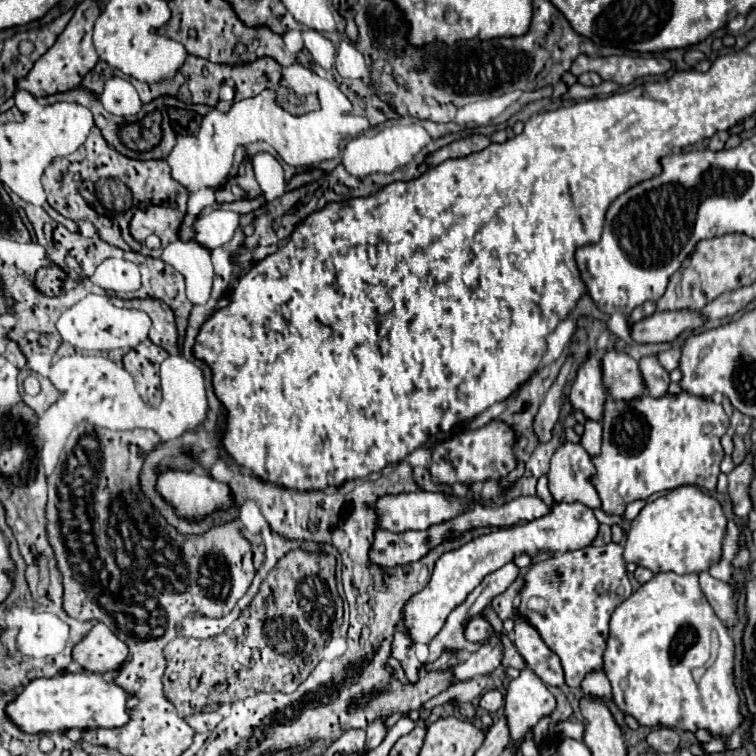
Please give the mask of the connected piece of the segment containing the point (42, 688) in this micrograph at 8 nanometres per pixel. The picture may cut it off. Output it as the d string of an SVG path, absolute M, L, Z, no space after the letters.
M67 673L67 675L57 675L57 677L39 677L39 679L33 679L29 681L23 691L13 699L9 701L9 705L5 707L5 715L25 733L51 733L51 731L67 731L71 727L77 727L77 729L95 729L95 727L121 727L129 721L129 711L125 707L129 695L117 687L111 679L103 679L101 675L95 675L95 673L89 673L89 675L83 675L83 673Z

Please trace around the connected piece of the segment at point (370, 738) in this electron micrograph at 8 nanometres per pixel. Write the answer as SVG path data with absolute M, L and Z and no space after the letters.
M377 719L377 721L373 721L369 725L369 729L367 729L367 741L365 741L365 753L371 751L371 749L375 749L385 739L387 727L383 723L385 723L383 719Z

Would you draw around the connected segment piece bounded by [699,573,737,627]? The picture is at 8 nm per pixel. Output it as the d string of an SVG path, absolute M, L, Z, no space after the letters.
M709 573L699 575L699 585L701 585L701 591L705 593L709 605L717 613L717 617L727 627L733 627L735 619L737 619L737 609L735 609L737 595L733 593L733 587L729 583L713 579Z

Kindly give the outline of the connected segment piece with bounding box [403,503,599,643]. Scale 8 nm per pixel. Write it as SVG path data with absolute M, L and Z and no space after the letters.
M555 503L551 511L545 517L539 517L537 521L491 531L487 535L471 539L459 549L443 553L435 563L435 569L427 587L415 593L403 605L403 627L407 629L409 639L413 643L429 643L441 631L447 615L459 603L465 601L465 597L483 581L485 575L513 561L521 553L527 553L533 557L543 551L565 553L565 551L583 549L591 545L591 541L597 537L597 531L599 531L599 521L595 519L589 507L585 507L583 503Z

